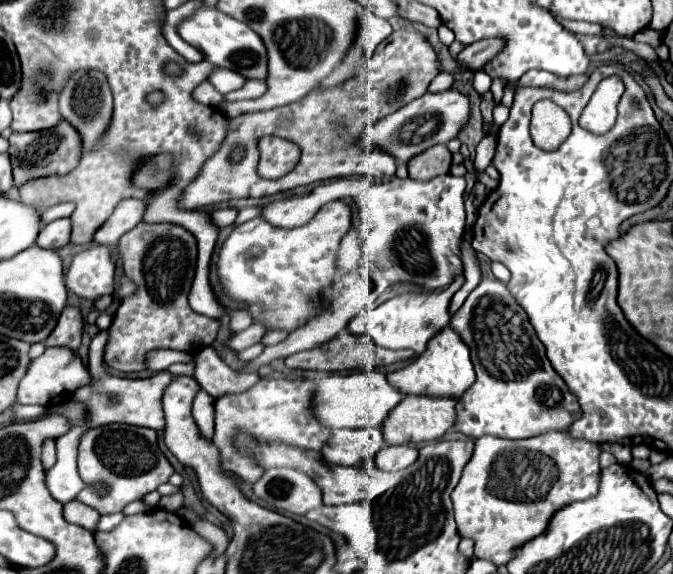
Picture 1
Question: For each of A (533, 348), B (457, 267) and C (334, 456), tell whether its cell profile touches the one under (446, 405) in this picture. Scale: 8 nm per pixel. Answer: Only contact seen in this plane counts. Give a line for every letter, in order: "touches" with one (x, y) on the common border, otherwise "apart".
A: touches (455, 413)
B: apart
C: touches (384, 437)

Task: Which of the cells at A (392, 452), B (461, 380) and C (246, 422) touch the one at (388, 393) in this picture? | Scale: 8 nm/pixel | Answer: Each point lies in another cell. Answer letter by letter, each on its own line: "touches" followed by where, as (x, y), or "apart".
A: apart
B: touches (396, 386)
C: touches (313, 412)

